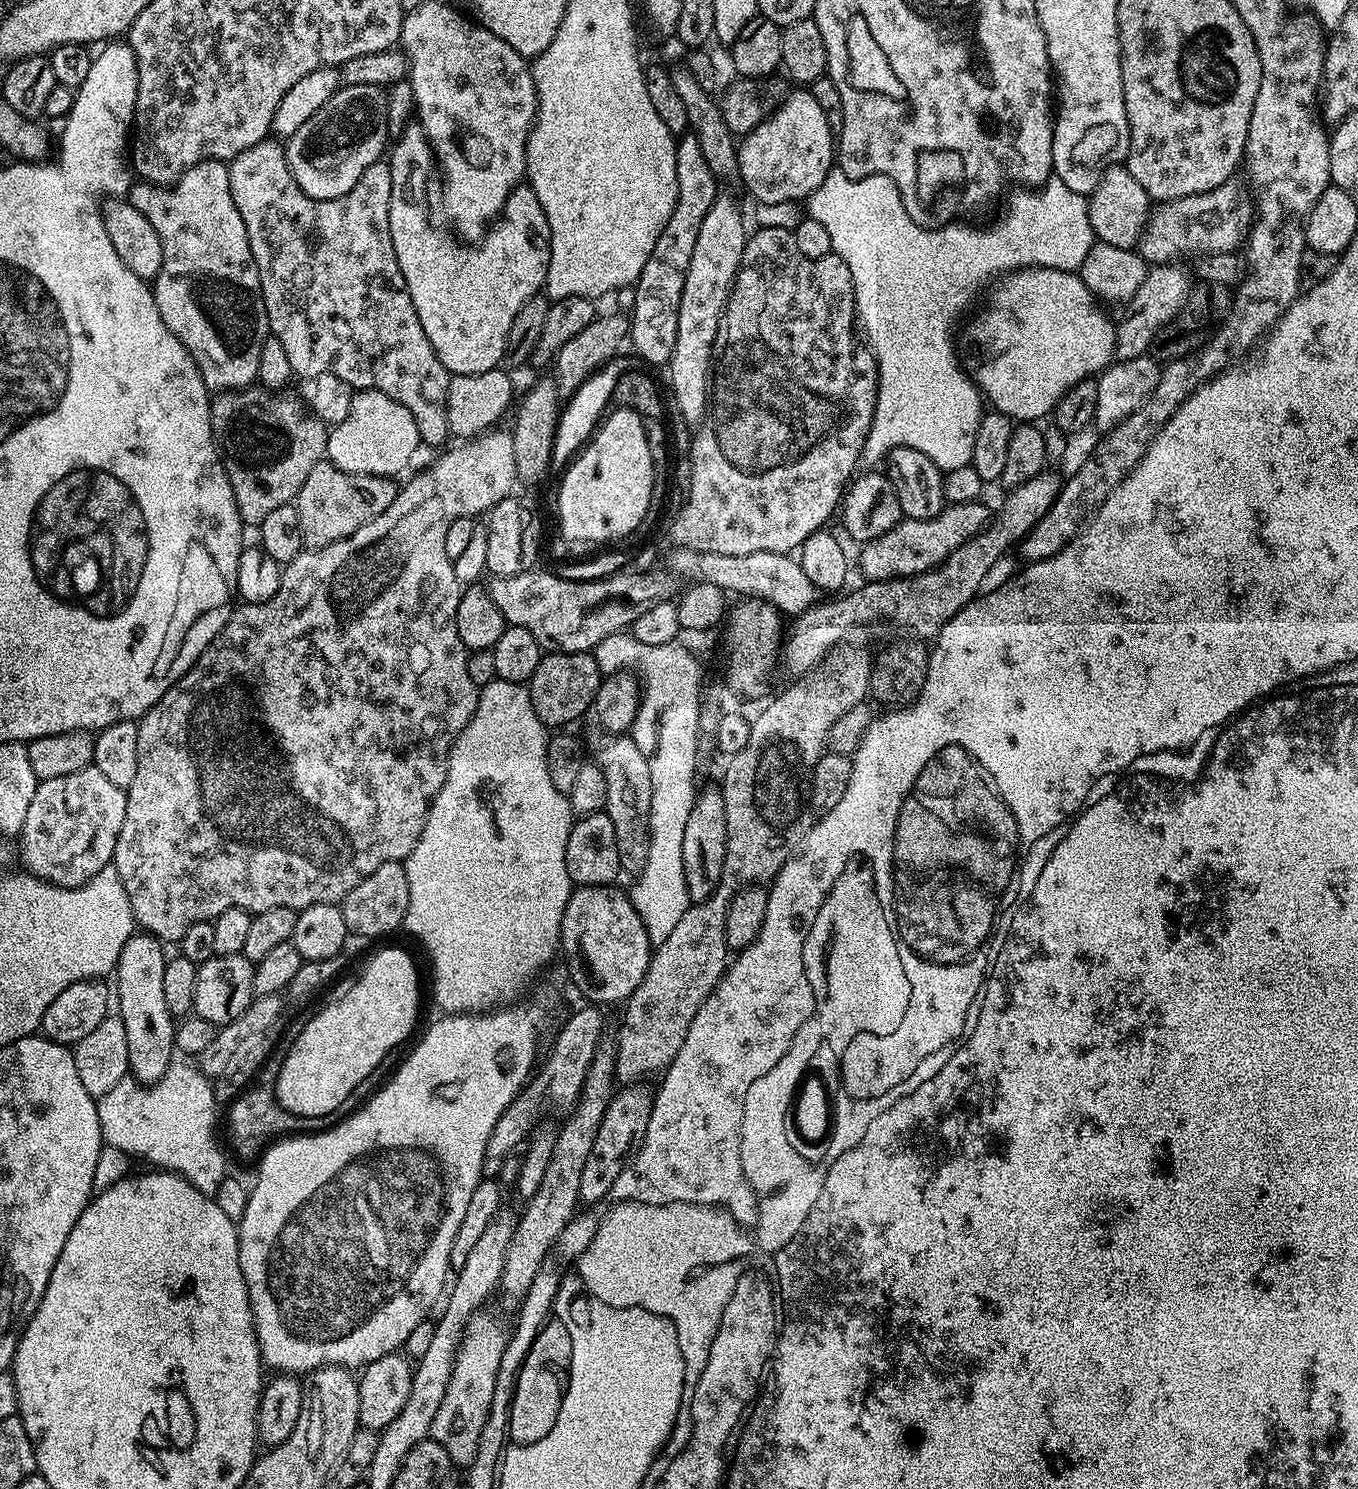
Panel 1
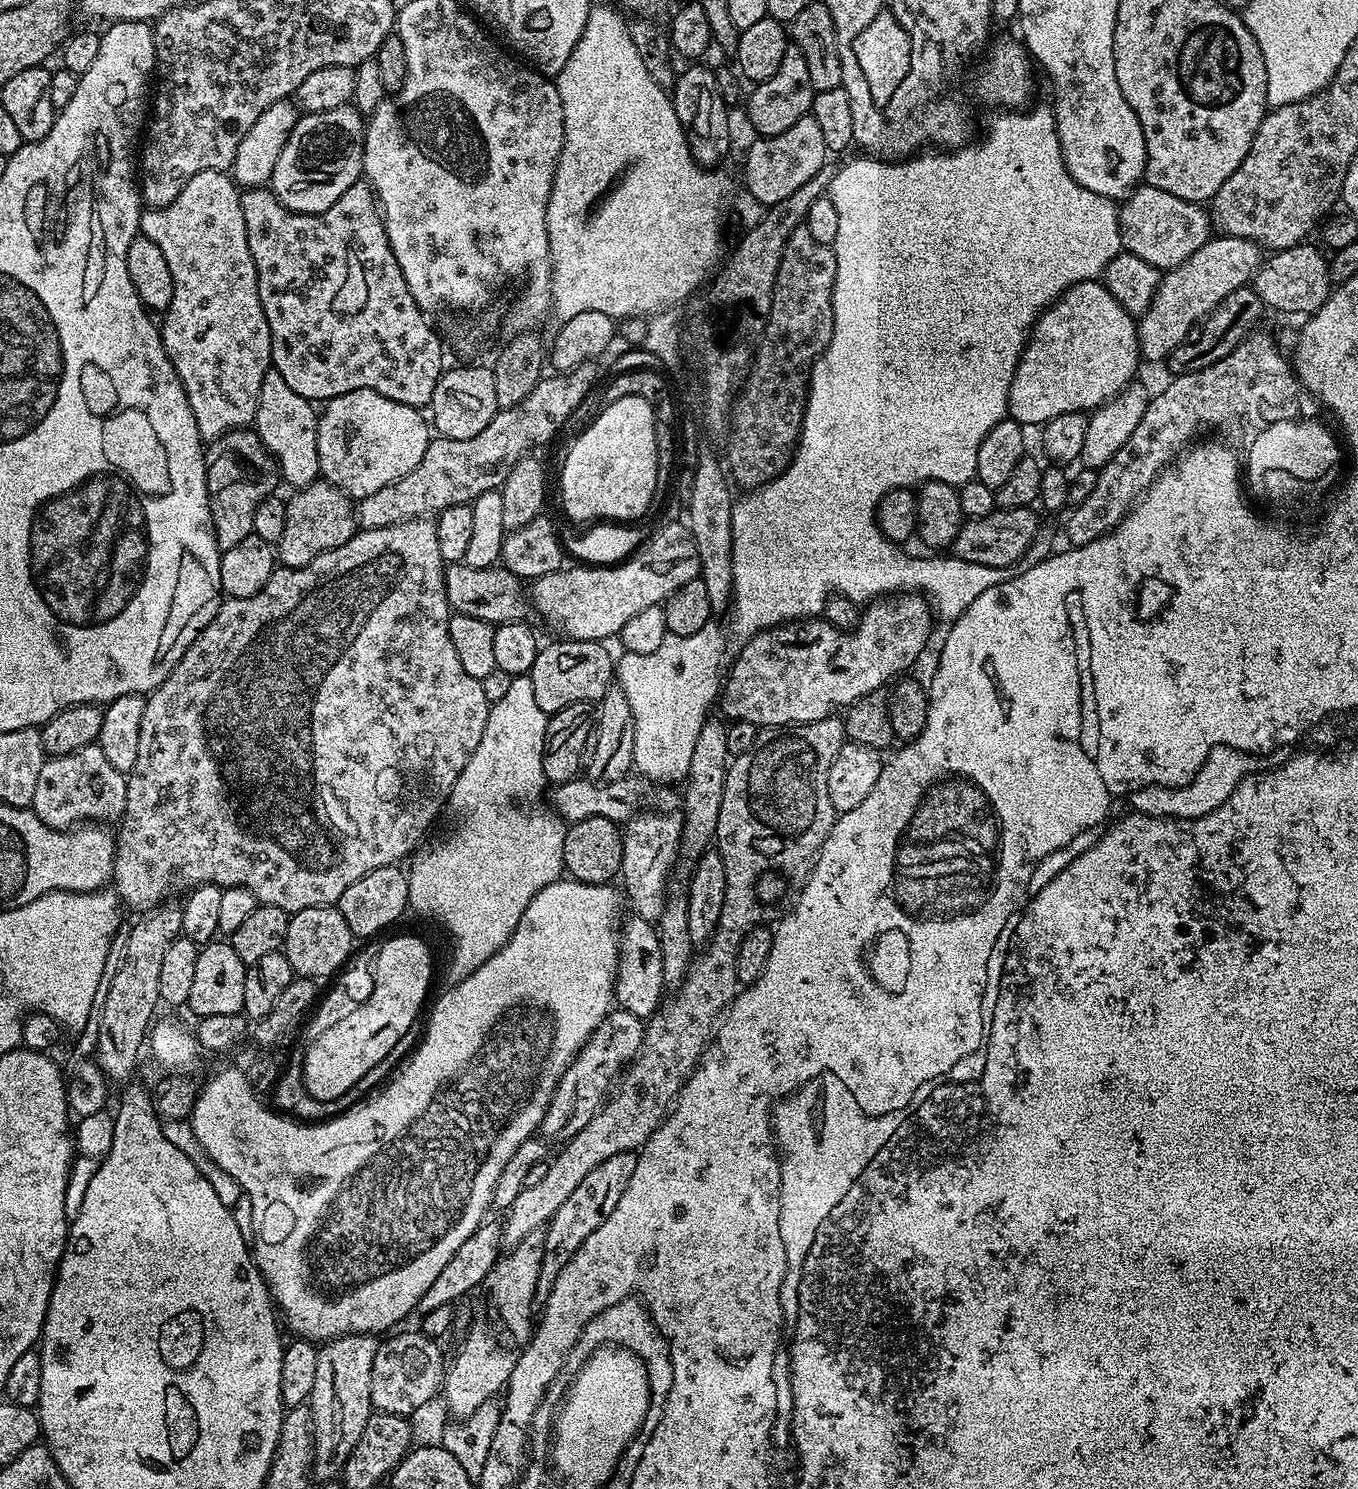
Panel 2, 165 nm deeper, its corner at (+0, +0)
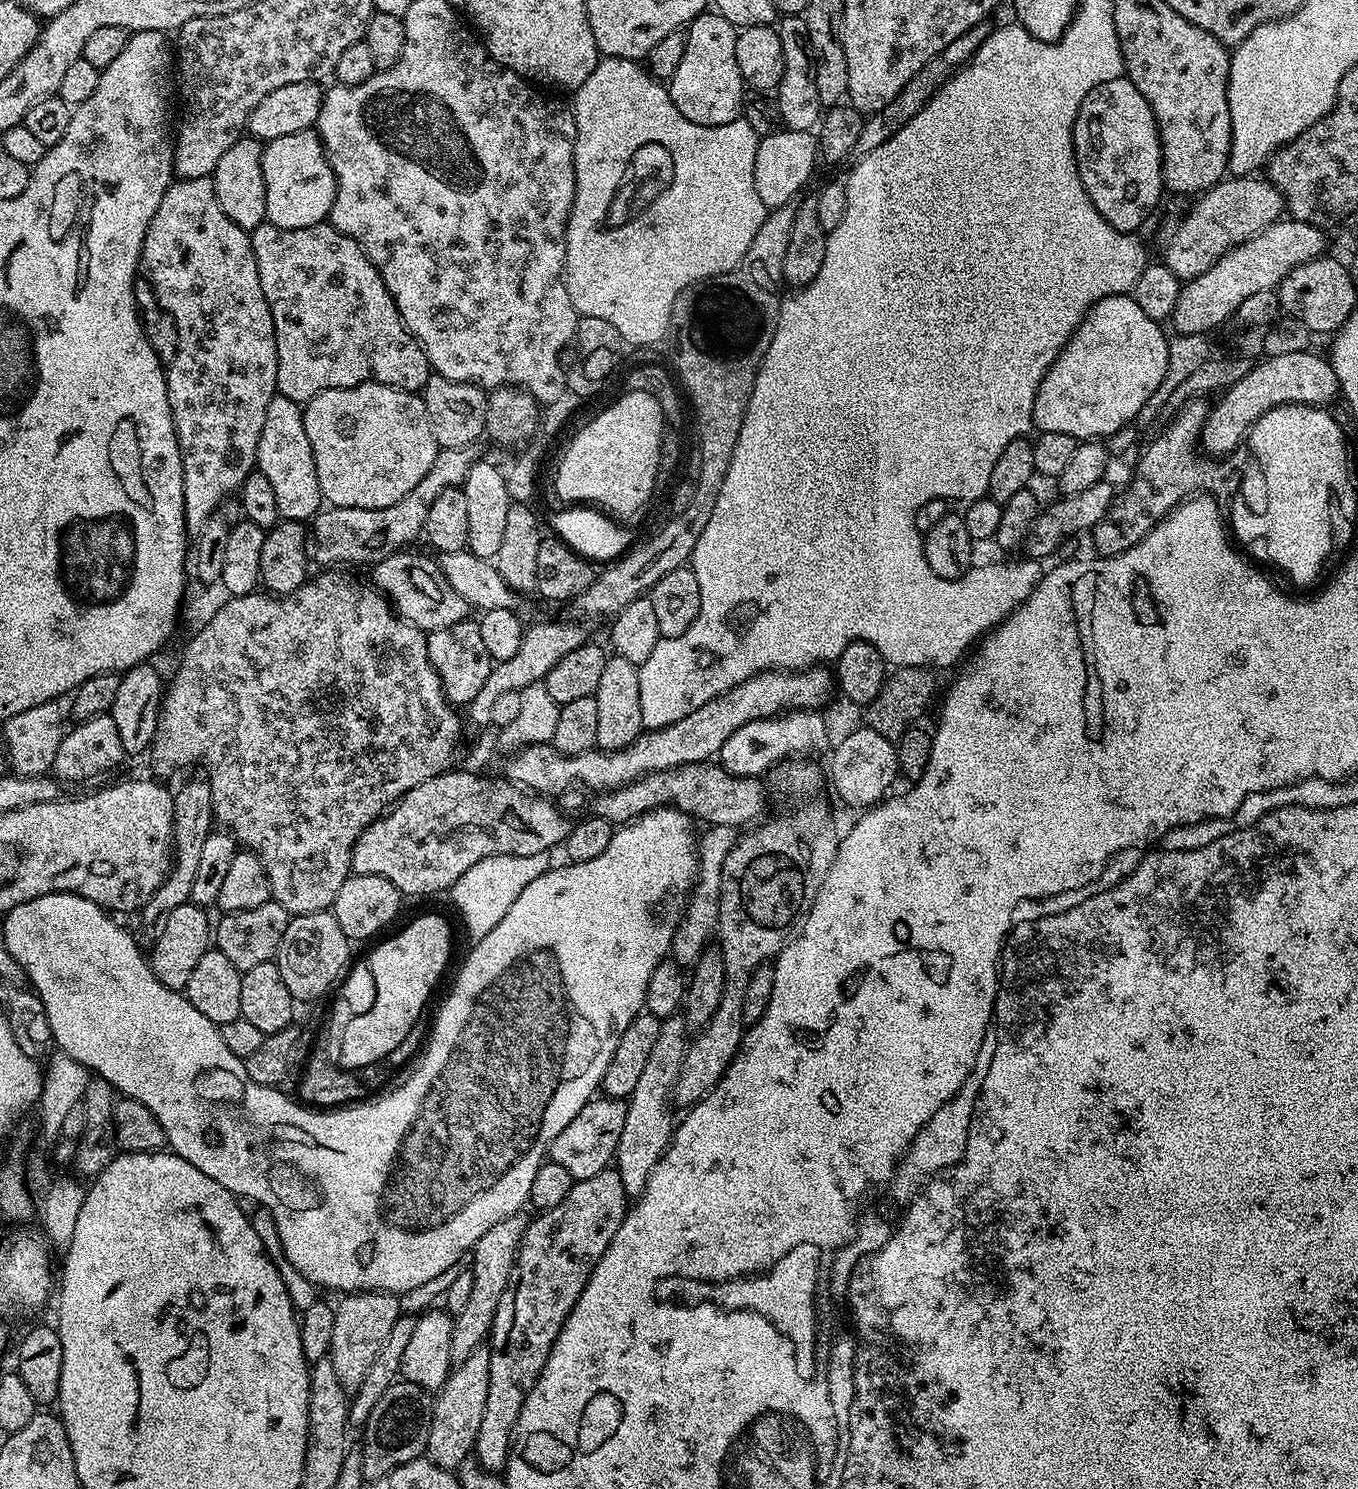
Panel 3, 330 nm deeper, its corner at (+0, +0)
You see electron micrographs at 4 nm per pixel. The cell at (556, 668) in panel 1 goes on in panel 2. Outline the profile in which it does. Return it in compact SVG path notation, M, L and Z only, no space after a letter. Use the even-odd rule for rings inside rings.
M560 638L557 644L539 649L534 658L530 679L538 707L549 714L566 710L574 702L599 702L614 684L614 656L604 649L599 640L569 640Z

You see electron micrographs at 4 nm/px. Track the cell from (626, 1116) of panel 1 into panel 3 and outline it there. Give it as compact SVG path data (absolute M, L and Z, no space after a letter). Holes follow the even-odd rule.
M609 1166L594 1174L594 1178L575 1181L570 1194L566 1194L566 1198L562 1198L558 1206L541 1211L536 1217L533 1215L529 1219L528 1228L520 1240L520 1249L516 1252L516 1264L496 1307L492 1331L489 1332L486 1341L488 1393L486 1410L482 1414L482 1426L476 1435L474 1449L474 1456L480 1459L482 1467L500 1470L507 1465L516 1421L520 1419L520 1411L524 1409L524 1397L546 1366L550 1350L566 1318L574 1310L594 1266L610 1246L614 1234L618 1234L625 1216L628 1215L629 1207L630 1198L622 1186L622 1178L615 1167Z

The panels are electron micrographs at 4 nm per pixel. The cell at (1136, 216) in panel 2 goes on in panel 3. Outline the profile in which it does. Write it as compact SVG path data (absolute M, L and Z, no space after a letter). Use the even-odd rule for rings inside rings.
M1255 175L1225 178L1199 197L1200 200L1180 220L1180 225L1164 244L1162 262L1182 282L1206 274L1222 254L1234 246L1254 238L1266 226L1281 219L1286 205L1284 196L1267 179L1256 180Z

